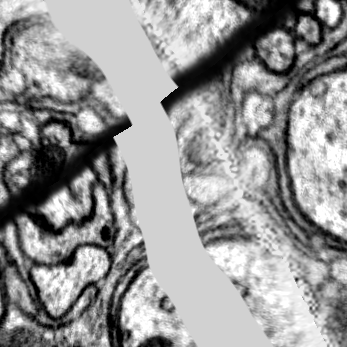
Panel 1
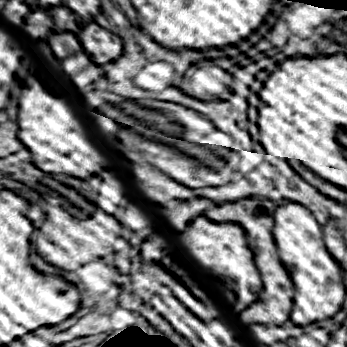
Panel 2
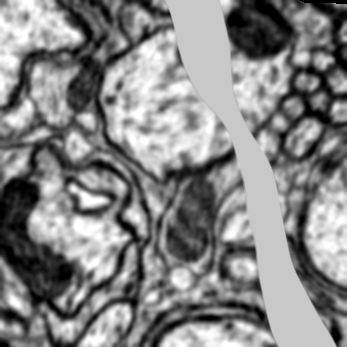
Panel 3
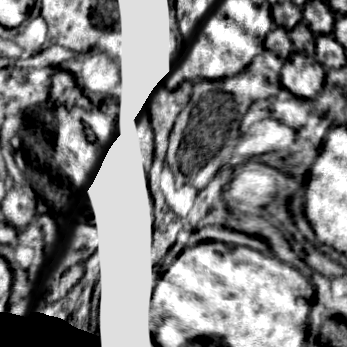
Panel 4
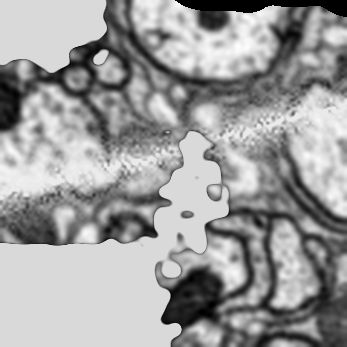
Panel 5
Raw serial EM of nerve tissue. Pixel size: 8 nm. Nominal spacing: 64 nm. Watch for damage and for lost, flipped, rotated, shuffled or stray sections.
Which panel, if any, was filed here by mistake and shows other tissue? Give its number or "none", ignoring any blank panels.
none

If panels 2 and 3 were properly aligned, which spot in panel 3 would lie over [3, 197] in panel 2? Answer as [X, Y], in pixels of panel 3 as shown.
[76, 26]

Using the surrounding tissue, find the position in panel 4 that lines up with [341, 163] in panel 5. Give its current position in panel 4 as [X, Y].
[215, 294]

